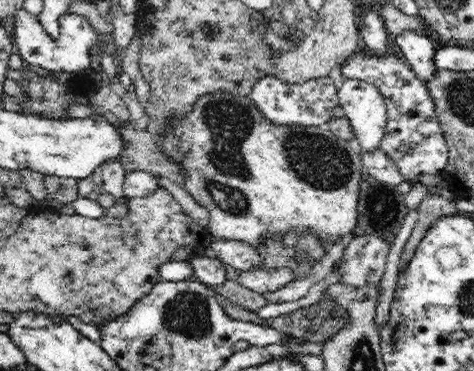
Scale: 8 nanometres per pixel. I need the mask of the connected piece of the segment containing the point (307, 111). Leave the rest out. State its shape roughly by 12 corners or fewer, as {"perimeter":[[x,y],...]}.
{"perimeter":[[329,76],[284,85],[249,96],[271,126],[317,127],[340,105]]}

